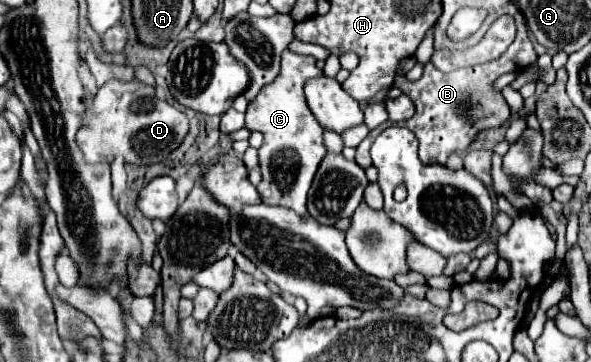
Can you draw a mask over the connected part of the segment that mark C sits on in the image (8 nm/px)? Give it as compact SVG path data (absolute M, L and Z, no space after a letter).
M285 49L281 55L281 73L277 75L277 81L265 85L265 89L261 89L247 109L245 127L263 133L263 145L259 147L259 167L263 179L257 185L257 191L263 203L289 207L297 215L307 215L307 191L321 159L327 153L323 145L323 129L309 111L303 93L305 81L319 75L323 75L323 71L317 69L315 57Z

